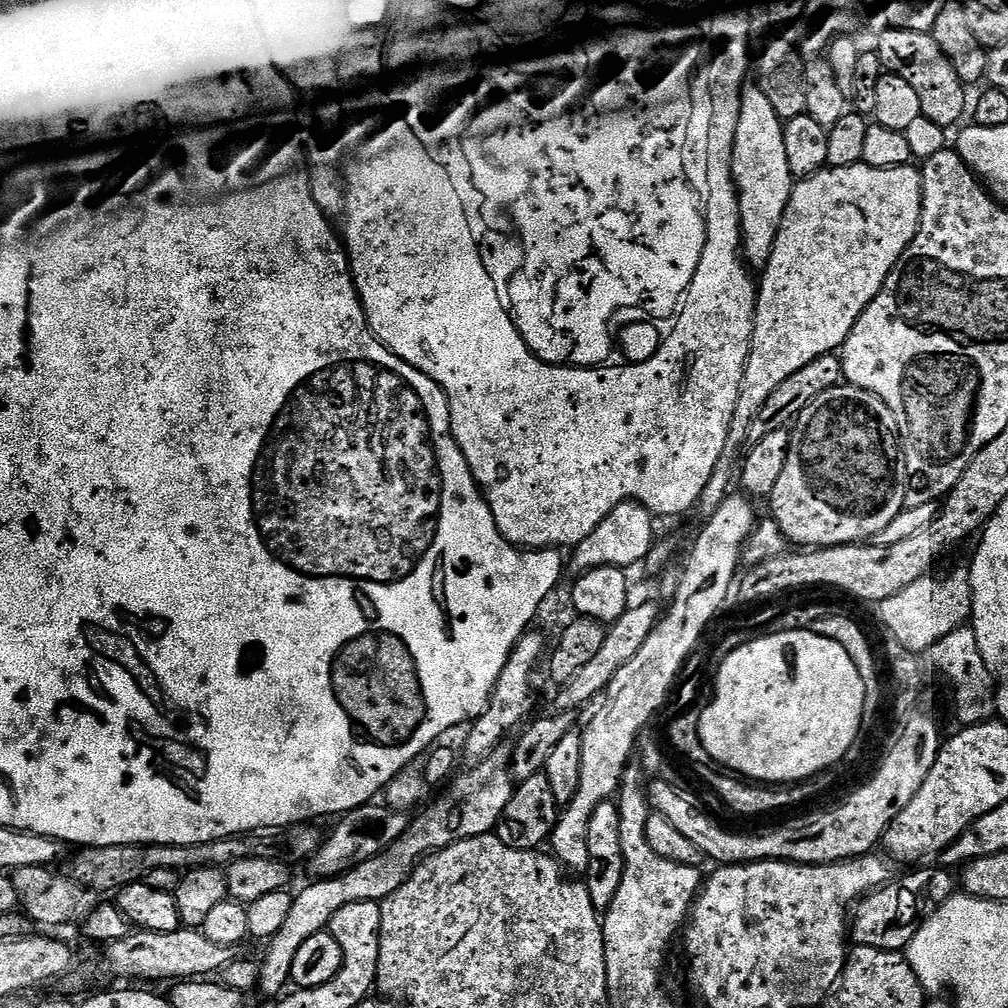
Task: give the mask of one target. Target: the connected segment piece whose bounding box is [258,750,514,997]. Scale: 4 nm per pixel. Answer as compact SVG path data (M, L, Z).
M497 750L487 760L481 760L467 770L469 772L461 771L443 789L444 796L438 797L417 820L413 819L404 837L395 840L382 854L364 860L340 876L313 879L313 884L306 885L300 893L297 891L293 895L290 914L286 917L282 930L278 930L278 934L267 945L268 953L260 964L259 991L264 991L268 996L279 997L285 991L283 988L289 987L294 954L298 954L298 949L302 947L302 942L306 942L306 938L314 938L314 934L325 931L334 914L342 910L342 906L350 902L384 900L408 881L408 875L425 856L441 852L460 840L473 840L475 836L489 835L495 829L500 815L506 810L506 802L510 802L514 791L509 753Z

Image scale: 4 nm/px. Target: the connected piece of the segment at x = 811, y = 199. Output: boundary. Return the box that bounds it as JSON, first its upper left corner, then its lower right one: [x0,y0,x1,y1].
[698,162,924,517]

